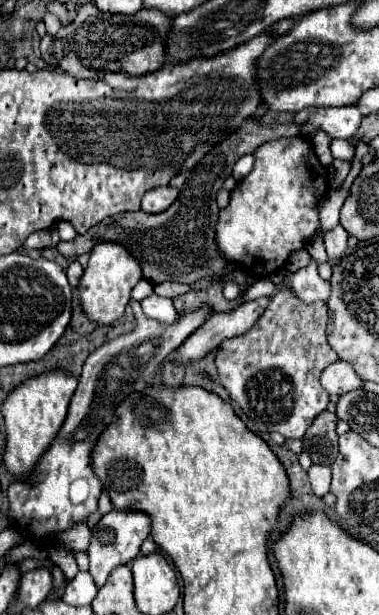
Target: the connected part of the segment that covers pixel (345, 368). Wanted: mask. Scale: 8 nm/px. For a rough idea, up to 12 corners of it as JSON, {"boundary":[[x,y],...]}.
{"boundary":[[336,361],[322,373],[330,395],[360,389],[354,367]]}

